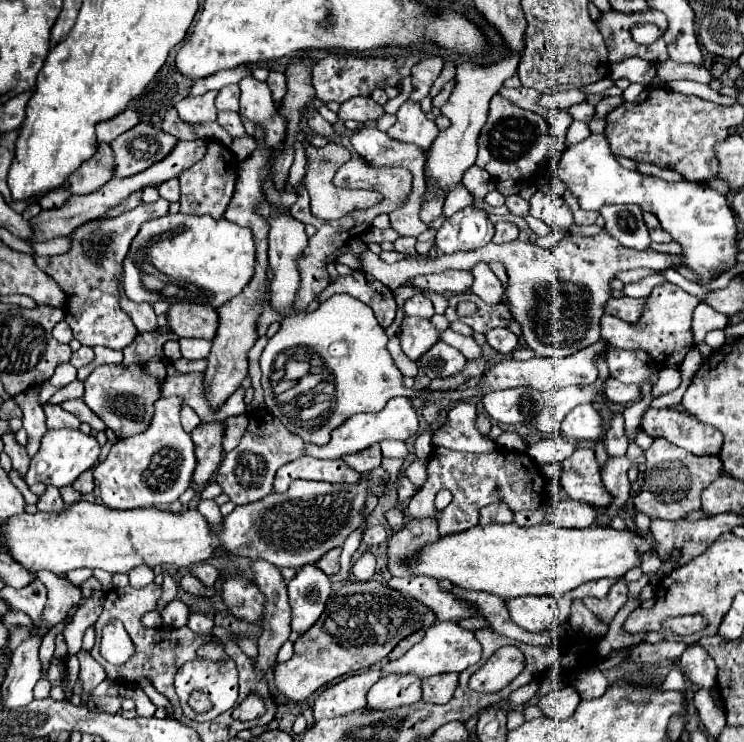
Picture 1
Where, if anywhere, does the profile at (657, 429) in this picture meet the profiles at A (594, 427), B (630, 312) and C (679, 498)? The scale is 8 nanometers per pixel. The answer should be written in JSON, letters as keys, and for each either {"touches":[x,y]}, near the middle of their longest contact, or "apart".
{"A":"apart","B":"apart","C":{"touches":[684,448]}}

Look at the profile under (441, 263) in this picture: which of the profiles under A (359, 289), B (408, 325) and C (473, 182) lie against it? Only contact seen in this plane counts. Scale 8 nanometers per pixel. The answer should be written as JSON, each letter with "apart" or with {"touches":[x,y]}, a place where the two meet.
{"A":{"touches":[387,286]},"B":"apart","C":"apart"}

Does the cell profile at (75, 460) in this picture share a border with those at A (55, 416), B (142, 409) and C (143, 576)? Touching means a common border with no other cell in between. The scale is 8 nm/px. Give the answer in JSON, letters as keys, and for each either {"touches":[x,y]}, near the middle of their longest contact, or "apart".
{"A":{"touches":[64,428]},"B":"apart","C":"apart"}

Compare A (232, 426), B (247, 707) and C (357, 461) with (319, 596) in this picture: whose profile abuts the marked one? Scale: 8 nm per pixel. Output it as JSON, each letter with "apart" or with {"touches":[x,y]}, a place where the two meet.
{"A":"apart","B":"apart","C":"apart"}

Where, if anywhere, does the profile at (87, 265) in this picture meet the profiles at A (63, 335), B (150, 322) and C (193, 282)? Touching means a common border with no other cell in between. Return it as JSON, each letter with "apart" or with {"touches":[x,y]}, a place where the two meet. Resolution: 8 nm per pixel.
{"A":{"touches":[70,327]},"B":{"touches":[125,311]},"C":{"touches":[123,260]}}

